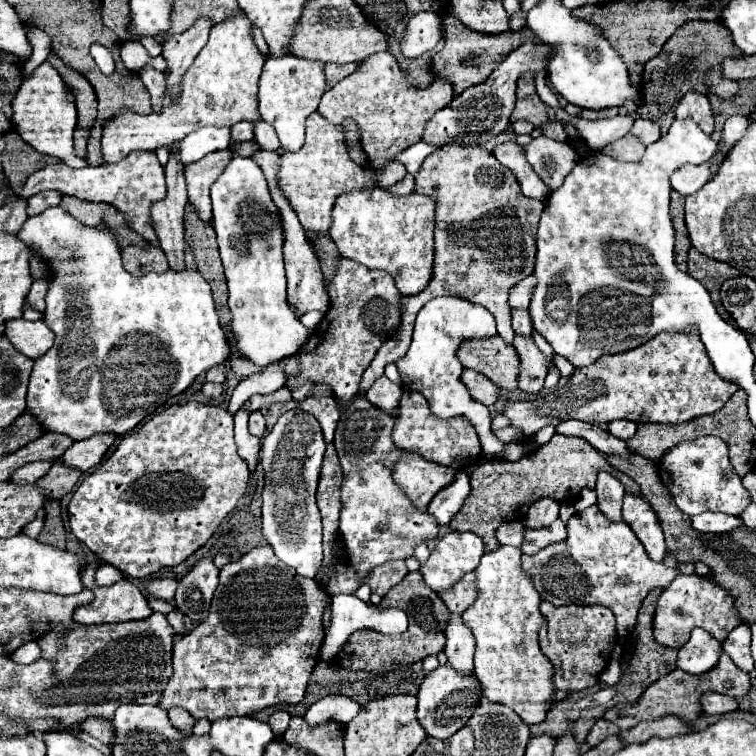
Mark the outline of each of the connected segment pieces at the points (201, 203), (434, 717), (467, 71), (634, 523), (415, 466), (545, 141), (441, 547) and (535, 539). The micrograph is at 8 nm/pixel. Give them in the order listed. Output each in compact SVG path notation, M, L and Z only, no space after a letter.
M215 151L205 155L201 161L195 161L185 167L187 177L187 191L189 191L189 203L197 209L203 223L211 223L211 199L209 189L213 181L223 173L225 165L229 163L231 151Z
M451 665L437 667L421 683L421 689L417 695L417 699L419 699L417 719L429 737L447 739L453 733L457 733L461 727L465 727L465 723L473 715L475 707L479 705L481 695L483 695L483 689L475 675L459 675Z
M445 15L445 47L433 57L431 71L435 79L449 79L455 85L455 95L459 95L463 89L469 89L473 85L485 83L489 75L501 65L501 61L519 45L523 43L543 43L531 29L521 29L521 31L505 31L499 35L485 35L467 29L461 25L461 21L453 15Z
M627 493L625 501L623 501L623 519L631 525L631 529L635 531L635 535L643 543L647 555L653 561L663 563L663 559L665 559L663 529L657 521L653 507L641 495L633 497Z
M405 453L401 461L395 463L393 479L395 483L409 495L409 499L419 507L425 509L429 501L449 483L457 473L449 467L439 463L427 461L421 455Z
M537 137L523 147L525 157L531 161L531 167L539 179L549 187L561 187L565 177L579 163L577 151L569 143L557 143L549 137Z
M447 533L437 539L429 561L419 569L433 591L453 587L465 573L477 569L485 555L485 543L475 533Z
M557 519L549 527L543 527L543 529L529 529L529 527L525 527L525 531L523 531L523 545L519 549L523 553L527 553L527 555L533 555L533 553L537 553L539 549L543 549L547 545L557 543L557 541L565 541L565 539L567 539L565 523L561 519Z

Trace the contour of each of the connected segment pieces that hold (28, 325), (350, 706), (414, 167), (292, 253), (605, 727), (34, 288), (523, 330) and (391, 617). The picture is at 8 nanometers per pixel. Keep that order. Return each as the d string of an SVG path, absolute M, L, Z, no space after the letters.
M27 319L7 321L5 335L17 351L31 359L45 355L53 347L53 331L45 325L45 321Z
M327 695L309 707L309 711L305 713L305 721L311 727L317 727L325 721L337 721L341 725L347 725L357 715L357 711L359 705L353 699Z
M419 141L419 143L411 145L409 149L405 149L405 151L397 157L397 161L401 161L401 163L407 167L407 173L413 175L413 173L419 171L423 159L425 159L427 155L435 153L435 149L441 149L441 147L439 147L439 145L429 145L429 143L425 143L425 141Z
M259 151L253 155L253 161L263 169L265 179L269 183L269 191L271 197L281 213L281 221L285 227L285 241L283 241L283 255L285 255L285 269L287 269L287 301L295 307L295 315L299 317L301 313L307 311L321 311L327 313L329 309L329 295L325 289L325 281L323 281L323 273L319 269L319 261L311 249L311 245L305 241L305 233L301 229L301 223L297 221L297 213L293 213L293 207L289 205L287 197L283 195L281 187L277 187L277 169L279 169L279 153L269 153L269 151Z
M599 719L599 721L591 727L591 731L589 731L589 735L587 735L587 747L599 745L601 739L611 737L611 735L617 735L617 733L619 733L619 727L617 727L615 723L611 723L611 721L607 721L607 719Z
M45 279L33 281L33 285L29 289L29 295L27 295L27 301L33 309L45 311L45 293L47 293L47 289L49 289L49 283Z
M513 309L513 331L523 337L531 337L533 325L529 317L529 309Z
M337 595L331 603L331 625L325 630L325 638L321 646L321 659L329 661L335 658L337 651L346 643L351 633L357 629L369 629L377 633L403 633L407 629L407 617L403 609L397 607L379 607L379 605L367 605L355 595Z

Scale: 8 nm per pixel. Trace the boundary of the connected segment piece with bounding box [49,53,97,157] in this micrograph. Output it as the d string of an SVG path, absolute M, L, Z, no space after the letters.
M55 53L49 55L49 63L59 71L61 79L71 87L73 95L75 95L75 107L77 107L77 129L75 129L75 153L79 157L85 157L85 147L87 147L87 137L89 131L95 123L97 117L97 97L95 91L91 87L91 83L77 73L75 69L67 67L61 57L57 57Z

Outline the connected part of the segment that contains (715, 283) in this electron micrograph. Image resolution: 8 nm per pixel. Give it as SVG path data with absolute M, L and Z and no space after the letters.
M693 247L689 249L687 267L689 267L689 275L701 281L711 297L715 297L715 289L719 289L723 281L731 277L739 277L739 271L735 267L729 267L729 263L719 263L711 257L705 257Z

